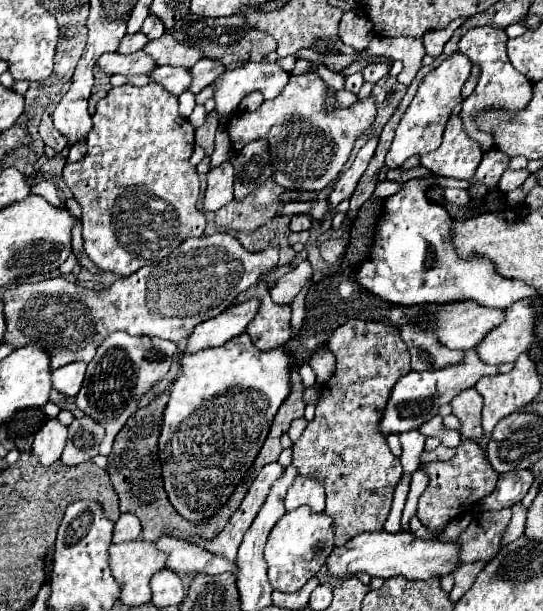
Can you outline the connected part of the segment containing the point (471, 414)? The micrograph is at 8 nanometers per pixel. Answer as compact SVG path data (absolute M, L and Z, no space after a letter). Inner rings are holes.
M476 389L462 391L460 395L456 395L456 399L452 399L452 407L454 407L454 415L462 421L462 435L478 443L482 437L482 425L480 425L482 399L478 391Z

